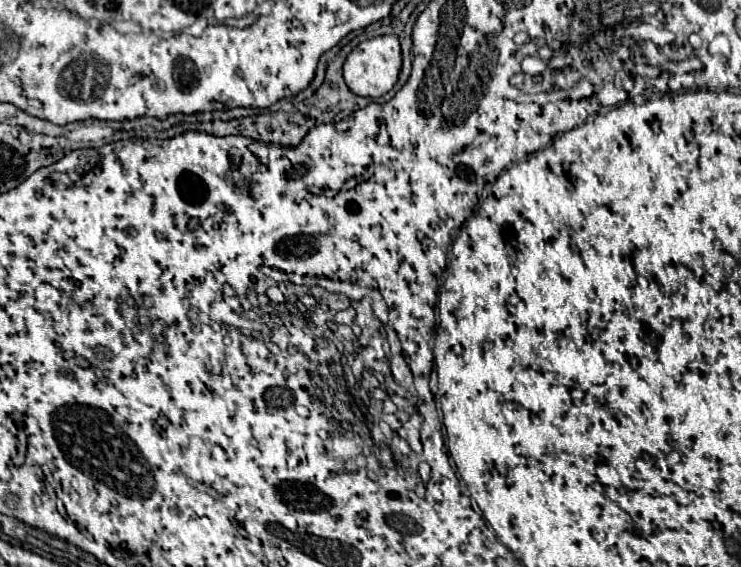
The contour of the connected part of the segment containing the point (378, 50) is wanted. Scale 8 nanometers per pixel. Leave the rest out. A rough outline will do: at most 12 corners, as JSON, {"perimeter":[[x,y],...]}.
{"perimeter":[[396,36],[360,42],[344,60],[356,96],[378,98],[398,80]]}

